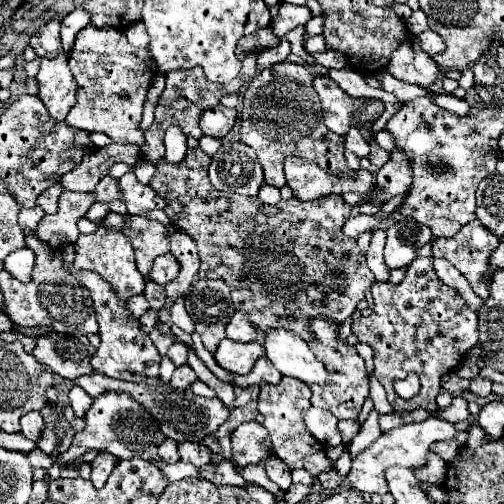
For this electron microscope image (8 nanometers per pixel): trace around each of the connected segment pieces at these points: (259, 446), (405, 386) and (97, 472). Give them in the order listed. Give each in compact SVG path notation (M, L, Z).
M244 422L240 424L232 436L232 458L238 466L246 466L252 462L260 462L272 454L268 432L258 422Z
M411 372L409 375L403 380L396 380L394 382L394 389L396 393L404 398L411 399L420 391L420 381L417 374Z
M98 452L98 456L92 462L92 476L90 476L92 484L96 488L102 488L108 480L110 472L114 470L114 466L116 466L116 456L112 456L108 452Z

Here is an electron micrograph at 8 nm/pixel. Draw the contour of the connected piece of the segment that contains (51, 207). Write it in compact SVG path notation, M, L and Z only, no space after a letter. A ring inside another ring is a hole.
M60 182L52 184L48 190L44 190L44 192L40 194L40 198L36 200L36 204L38 204L46 214L55 214L58 209L58 198L60 198L62 190L64 190L64 188L62 188Z

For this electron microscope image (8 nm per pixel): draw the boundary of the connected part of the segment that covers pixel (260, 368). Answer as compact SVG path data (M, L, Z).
M260 358L260 362L256 362L256 366L250 370L250 374L240 376L240 374L232 374L232 384L234 386L254 386L254 384L278 384L282 380L282 374L278 374L278 370L272 366L272 362L268 358Z

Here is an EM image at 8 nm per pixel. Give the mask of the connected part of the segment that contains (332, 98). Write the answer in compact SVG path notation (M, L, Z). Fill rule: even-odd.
M316 76L314 90L320 96L324 124L336 134L346 134L352 114L358 114L362 108L360 98L350 98L330 76ZM328 116L328 118L326 118Z

